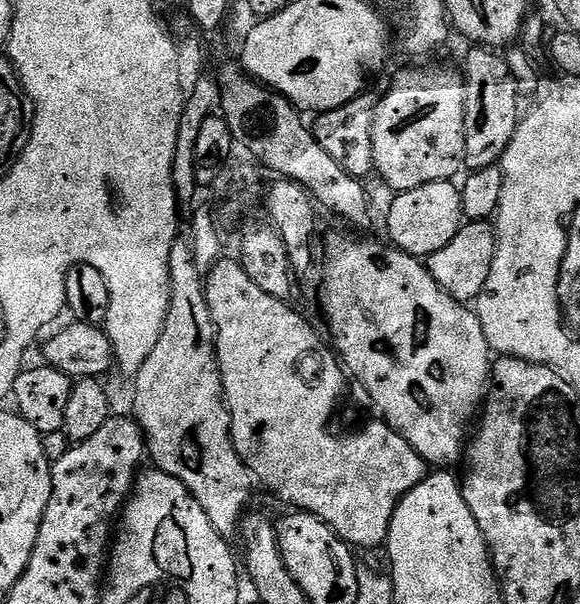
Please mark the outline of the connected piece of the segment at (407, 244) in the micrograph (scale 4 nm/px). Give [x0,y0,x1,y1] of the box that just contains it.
[386,181,464,257]

